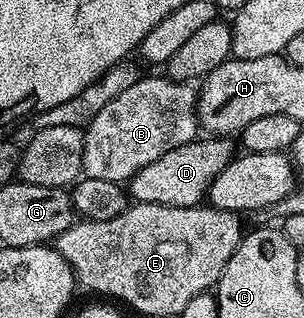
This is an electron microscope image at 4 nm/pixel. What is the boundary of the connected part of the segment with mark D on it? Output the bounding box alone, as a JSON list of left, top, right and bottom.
[127,139,235,207]

